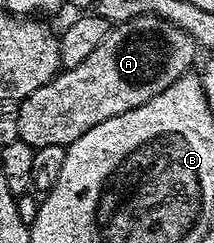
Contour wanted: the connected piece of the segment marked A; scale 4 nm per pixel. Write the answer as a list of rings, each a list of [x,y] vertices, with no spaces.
[[[137,16],[123,24],[116,24],[107,32],[104,42],[84,58],[74,68],[59,71],[48,83],[40,86],[40,90],[32,90],[17,105],[18,132],[17,139],[23,140],[29,148],[43,148],[44,146],[69,146],[80,138],[80,134],[88,134],[92,126],[100,126],[113,116],[124,114],[128,110],[136,110],[136,106],[144,106],[156,94],[166,89],[177,76],[187,75],[190,63],[194,60],[196,45],[176,26],[164,22],[155,16]]]

